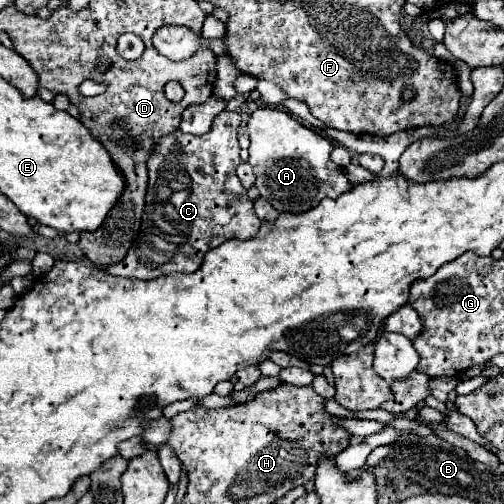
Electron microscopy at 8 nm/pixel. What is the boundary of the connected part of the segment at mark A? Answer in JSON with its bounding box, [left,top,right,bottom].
[247,106,351,214]

